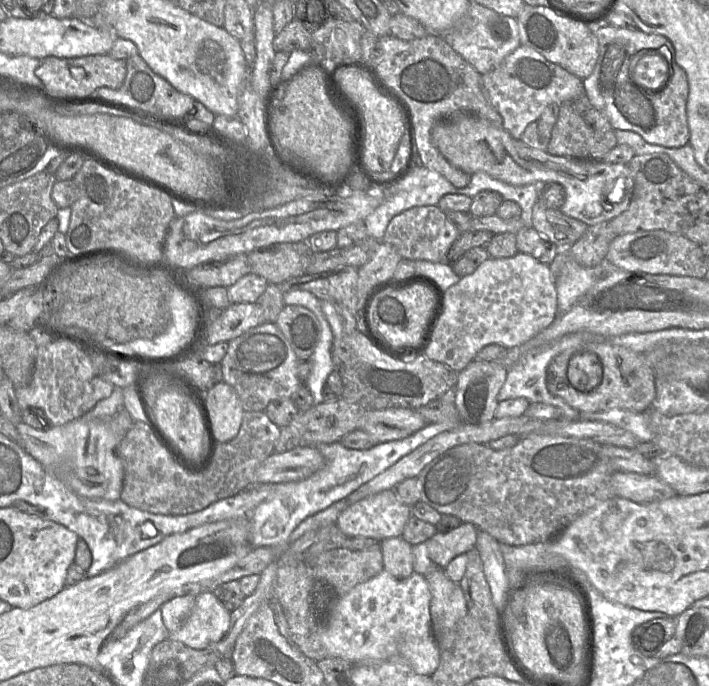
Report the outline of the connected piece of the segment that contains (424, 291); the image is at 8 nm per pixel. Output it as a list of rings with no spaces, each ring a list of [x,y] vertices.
[[[423,284],[400,291],[386,290],[376,296],[369,310],[372,328],[397,349],[426,346],[435,320],[443,308],[442,298]]]

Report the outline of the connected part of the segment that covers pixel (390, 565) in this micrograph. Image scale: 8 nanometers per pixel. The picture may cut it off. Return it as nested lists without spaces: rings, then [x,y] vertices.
[[[394,537],[382,540],[380,545],[384,570],[397,579],[406,579],[414,572],[411,544],[401,537]]]

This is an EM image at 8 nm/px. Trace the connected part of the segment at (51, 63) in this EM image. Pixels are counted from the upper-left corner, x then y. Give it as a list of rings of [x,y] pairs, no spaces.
[[[109,54],[90,55],[76,58],[47,57],[35,70],[35,75],[42,81],[44,88],[60,96],[83,96],[95,94],[101,87],[120,88],[127,73],[125,60],[111,57]]]

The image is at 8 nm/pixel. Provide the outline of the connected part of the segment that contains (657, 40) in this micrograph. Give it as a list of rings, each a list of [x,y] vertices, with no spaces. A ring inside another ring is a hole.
[[[606,21],[591,25],[590,28],[599,44],[599,56],[594,70],[583,80],[591,106],[603,112],[615,130],[633,131],[648,143],[663,147],[678,148],[687,145],[690,140],[686,112],[689,85],[685,71],[676,61],[672,43],[663,35],[609,26]],[[644,54],[660,54],[669,65],[669,80],[657,93],[643,92],[632,81],[633,68]]]

